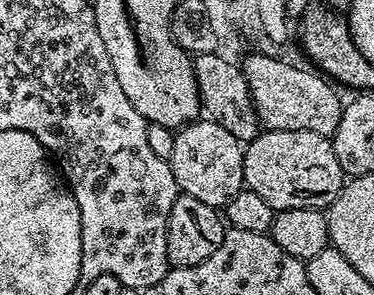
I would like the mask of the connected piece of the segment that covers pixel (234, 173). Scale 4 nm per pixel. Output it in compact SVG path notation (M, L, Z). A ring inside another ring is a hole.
M198 120L180 127L175 133L175 152L168 158L169 167L177 181L177 189L195 200L214 208L223 208L245 186L243 176L243 144L219 128L219 124L208 120Z

